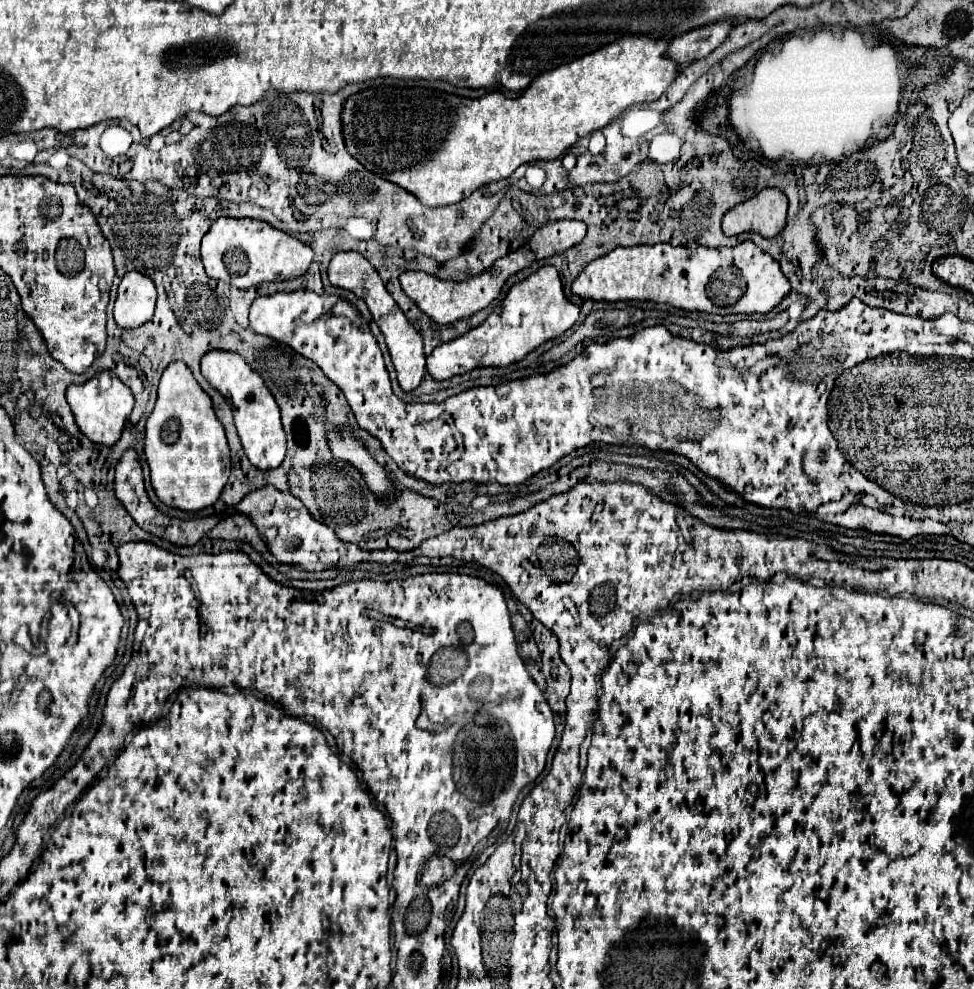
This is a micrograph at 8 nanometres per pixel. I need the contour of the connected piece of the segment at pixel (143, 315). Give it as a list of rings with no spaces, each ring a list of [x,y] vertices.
[[[132,270],[126,272],[114,302],[114,320],[120,328],[138,328],[152,320],[156,304],[156,286],[154,282]]]

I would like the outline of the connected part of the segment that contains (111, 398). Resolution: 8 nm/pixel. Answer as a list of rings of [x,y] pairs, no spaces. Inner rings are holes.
[[[90,378],[88,382],[84,384],[72,384],[68,390],[66,390],[66,398],[68,398],[68,404],[76,416],[76,424],[78,428],[82,430],[82,434],[96,442],[96,444],[104,444],[104,446],[112,446],[118,442],[120,434],[122,434],[122,428],[134,408],[134,396],[132,392],[128,390],[128,386],[124,386],[124,382],[120,382],[120,378],[112,378],[112,384],[110,388],[106,390],[100,390],[98,388],[98,378]]]

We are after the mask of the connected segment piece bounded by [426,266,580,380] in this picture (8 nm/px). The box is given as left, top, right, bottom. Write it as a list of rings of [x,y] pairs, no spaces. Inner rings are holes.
[[[542,266],[526,280],[514,284],[502,300],[500,310],[492,312],[480,326],[468,330],[452,342],[440,344],[426,358],[426,370],[434,380],[446,380],[480,366],[510,366],[526,358],[544,342],[564,334],[578,322],[578,318],[580,308],[566,298],[558,270],[554,266]]]

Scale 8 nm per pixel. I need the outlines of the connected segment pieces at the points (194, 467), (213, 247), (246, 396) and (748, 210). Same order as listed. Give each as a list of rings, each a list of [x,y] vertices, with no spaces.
[[[180,360],[172,362],[162,372],[160,386],[158,386],[158,400],[146,422],[146,460],[150,466],[152,486],[158,498],[166,506],[172,506],[178,510],[198,512],[206,506],[212,506],[230,478],[232,464],[230,464],[230,448],[226,442],[224,426],[212,408],[210,396],[200,388],[200,384],[194,380],[188,366]]]
[[[218,218],[202,238],[202,264],[206,274],[242,290],[262,282],[284,282],[298,278],[308,270],[312,260],[314,252],[308,244],[272,228],[264,220]]]
[[[208,350],[202,356],[202,376],[228,400],[248,460],[260,470],[278,468],[286,454],[286,432],[280,422],[278,404],[262,376],[254,372],[240,354],[228,350]]]
[[[768,188],[748,202],[728,210],[722,218],[722,230],[726,236],[756,232],[764,238],[772,238],[786,226],[786,210],[788,198],[780,190]]]

